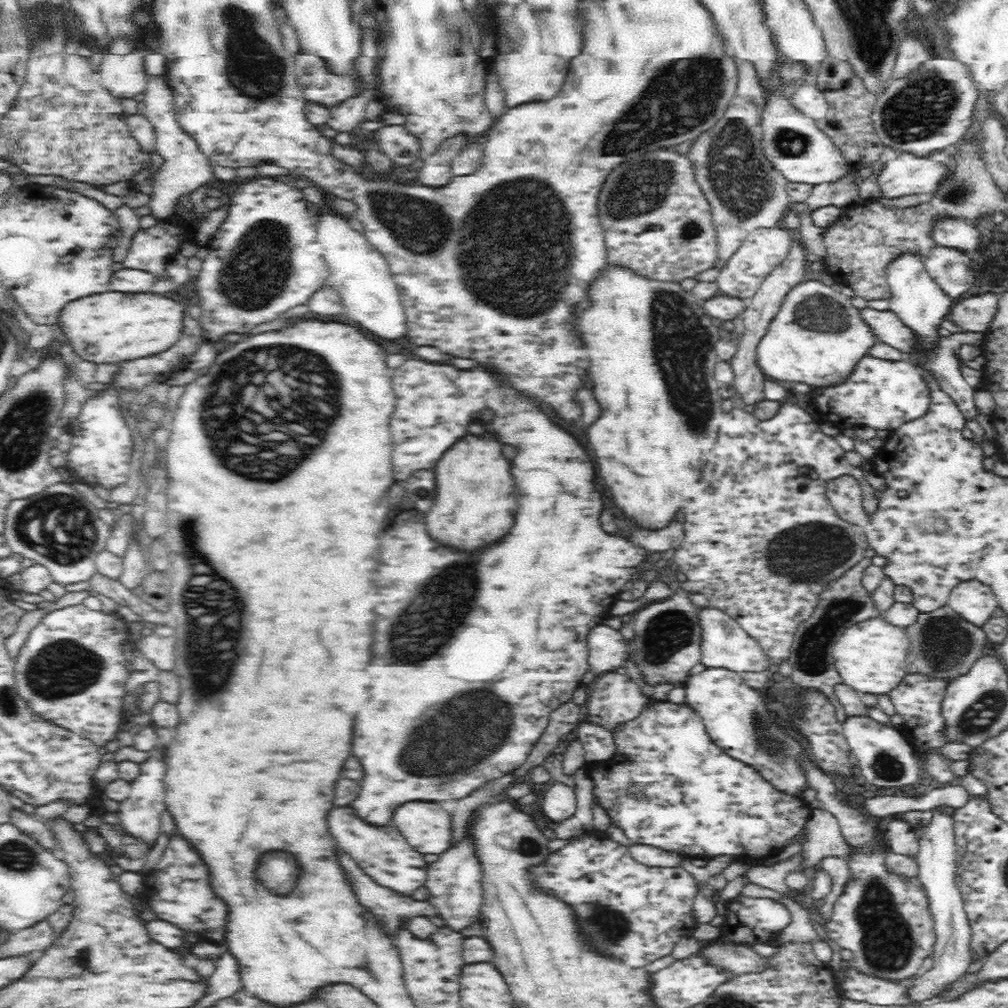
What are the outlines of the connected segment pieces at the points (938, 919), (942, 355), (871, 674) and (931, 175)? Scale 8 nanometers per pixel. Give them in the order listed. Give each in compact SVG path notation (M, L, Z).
M936 806L930 810L930 822L918 829L918 844L915 854L917 874L926 889L933 916L932 969L916 977L911 988L912 999L924 1002L959 978L970 967L975 953L971 950L971 926L963 902L956 887L956 847L954 817L948 814L948 807Z
M956 333L942 337L936 350L927 361L927 368L934 373L940 387L956 402L963 412L965 420L975 419L978 409L974 402L974 388L964 380L959 364L960 346L979 346L983 338L982 333Z
M882 616L857 622L846 628L835 642L833 647L835 669L843 678L843 683L859 694L886 694L895 686L898 686L904 676L908 674L906 660L909 644L910 641L905 627L894 626L886 622Z
M899 152L896 160L884 162L884 166L878 170L876 186L883 198L896 200L902 196L933 193L942 176L944 166L940 162Z

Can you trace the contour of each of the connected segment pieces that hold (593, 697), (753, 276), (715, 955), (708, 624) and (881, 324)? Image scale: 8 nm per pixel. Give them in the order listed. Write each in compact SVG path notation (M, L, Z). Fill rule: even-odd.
M604 673L593 680L581 719L598 723L611 732L616 724L634 718L648 699L627 675Z
M755 228L748 233L744 242L736 249L736 252L729 256L720 268L720 274L716 284L718 284L718 294L726 297L736 298L740 301L747 301L756 294L758 287L770 272L773 272L782 261L788 256L794 239L786 231L786 228Z
M714 943L711 947L706 945L705 948L712 963L728 968L735 974L766 972L772 968L772 963L766 957L750 948L728 947L722 943Z
M700 607L698 619L701 627L701 663L706 668L724 668L741 672L764 672L771 667L770 657L764 653L762 645L750 636L731 616L720 609Z
M865 307L860 309L859 313L862 320L870 327L872 337L876 341L882 341L900 349L903 354L912 352L912 332L901 324L893 312Z

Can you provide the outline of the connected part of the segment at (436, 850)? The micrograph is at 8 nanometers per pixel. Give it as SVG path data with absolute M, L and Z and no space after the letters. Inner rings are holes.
M436 802L400 804L400 808L392 812L389 824L422 855L440 854L452 846L450 816L436 806Z

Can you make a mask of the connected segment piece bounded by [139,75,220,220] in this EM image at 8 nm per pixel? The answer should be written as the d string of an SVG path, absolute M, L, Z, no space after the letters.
M164 75L148 77L140 108L142 108L139 110L140 114L152 123L156 139L156 152L162 158L162 164L153 179L153 193L148 206L156 219L167 220L176 215L176 204L182 196L189 196L194 190L200 190L204 186L213 187L220 180L212 173L212 166L206 160L206 156L198 150L194 140L178 126L173 111L172 95Z

